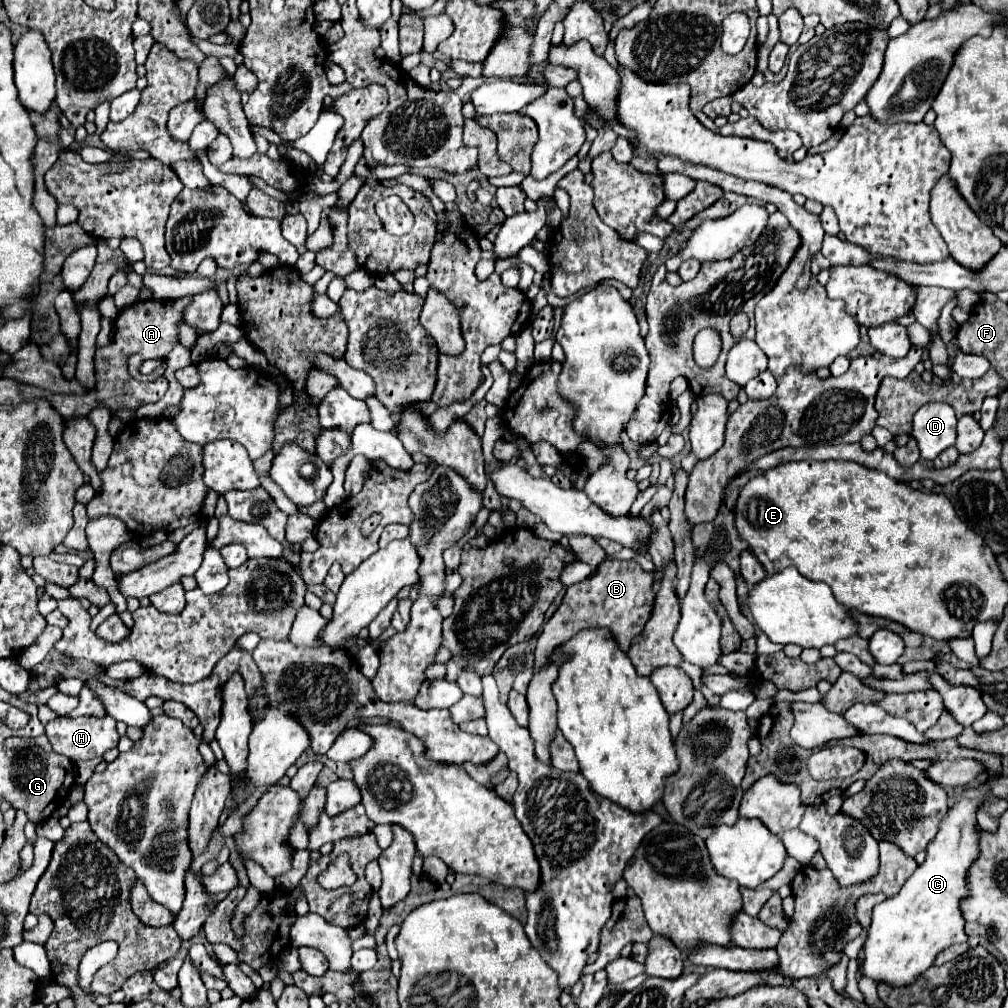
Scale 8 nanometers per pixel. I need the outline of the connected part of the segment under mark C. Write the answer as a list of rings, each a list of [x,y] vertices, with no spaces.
[[[958,800],[940,822],[936,838],[926,848],[926,860],[906,880],[902,890],[886,898],[874,908],[868,938],[864,942],[862,974],[890,986],[908,986],[916,982],[936,960],[936,956],[952,946],[968,942],[964,918],[958,900],[966,896],[966,870],[978,856],[976,810],[982,800]]]

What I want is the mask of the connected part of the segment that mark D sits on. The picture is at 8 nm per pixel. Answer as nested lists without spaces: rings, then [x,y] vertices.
[[[928,402],[918,408],[912,422],[912,436],[918,440],[920,456],[934,460],[956,442],[956,412],[946,402]]]

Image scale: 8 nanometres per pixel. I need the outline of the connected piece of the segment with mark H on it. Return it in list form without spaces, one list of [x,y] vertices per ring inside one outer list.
[[[58,716],[46,724],[46,736],[54,752],[68,756],[72,762],[100,758],[106,750],[116,748],[120,738],[116,732],[116,720],[110,716]]]

